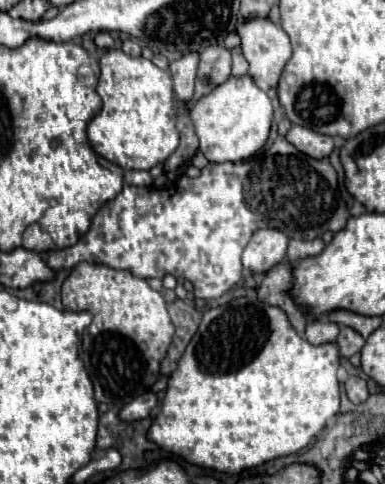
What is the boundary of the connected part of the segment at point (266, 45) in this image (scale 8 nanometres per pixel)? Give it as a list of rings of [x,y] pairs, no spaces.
[[[251,18],[239,22],[235,32],[241,38],[241,50],[245,60],[249,62],[249,74],[253,76],[255,84],[261,90],[275,88],[287,60],[291,58],[291,40],[285,34],[285,30],[279,24],[273,24],[269,18]]]

